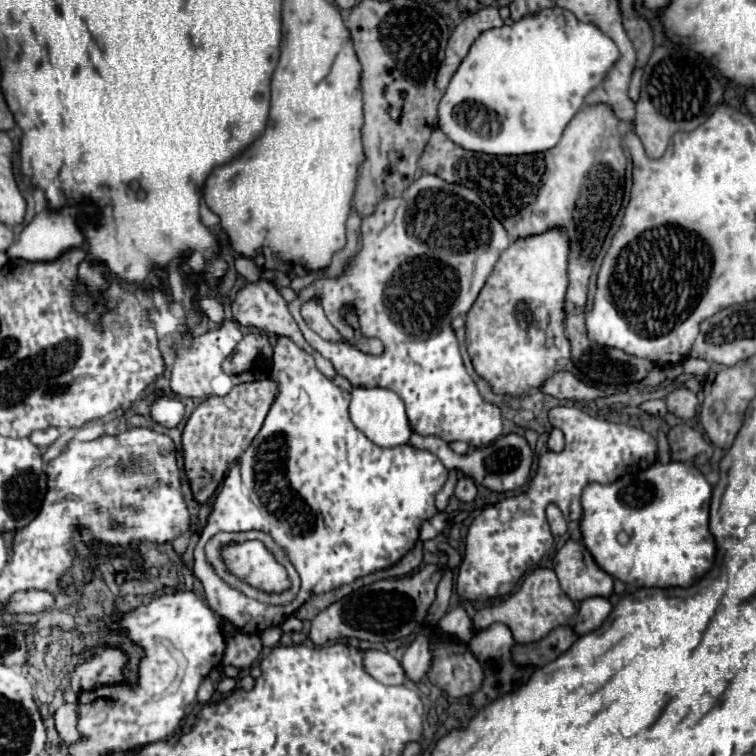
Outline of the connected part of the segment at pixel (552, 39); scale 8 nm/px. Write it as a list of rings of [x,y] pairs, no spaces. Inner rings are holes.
[[[563,8],[529,14],[513,26],[483,32],[463,58],[439,102],[439,128],[461,148],[485,154],[533,154],[553,148],[565,126],[583,106],[583,98],[597,88],[619,58],[615,42],[593,24],[579,22]]]

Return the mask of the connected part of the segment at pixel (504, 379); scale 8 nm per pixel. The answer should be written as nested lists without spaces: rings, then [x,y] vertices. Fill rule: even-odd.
[[[549,228],[539,236],[515,240],[499,258],[495,270],[479,292],[475,304],[465,316],[467,352],[479,376],[483,376],[497,394],[521,396],[529,388],[539,388],[549,376],[559,370],[573,370],[571,346],[565,336],[563,300],[567,292],[567,260],[569,238],[561,228]]]

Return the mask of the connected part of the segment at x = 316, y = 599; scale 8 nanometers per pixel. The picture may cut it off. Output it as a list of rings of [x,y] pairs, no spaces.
[[[351,584],[347,586],[341,586],[341,588],[335,588],[331,592],[325,592],[325,594],[319,594],[319,596],[311,596],[297,612],[297,616],[301,620],[313,620],[321,610],[325,610],[327,606],[331,606],[333,602],[341,600],[343,596],[347,596],[351,592]]]

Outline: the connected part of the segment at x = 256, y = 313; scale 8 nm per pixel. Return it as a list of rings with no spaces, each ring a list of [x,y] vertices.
[[[259,280],[259,282],[247,284],[243,290],[237,292],[237,298],[233,300],[233,318],[235,318],[241,326],[249,326],[249,328],[257,328],[257,330],[261,330],[261,332],[271,332],[271,334],[281,334],[281,336],[291,338],[301,350],[305,350],[307,354],[311,354],[311,356],[315,358],[319,372],[323,372],[327,378],[333,378],[333,376],[337,374],[335,368],[333,368],[333,364],[331,364],[327,358],[323,358],[315,348],[311,348],[311,346],[307,344],[307,340],[303,338],[303,334],[301,334],[301,330],[299,330],[297,322],[293,320],[293,316],[291,316],[291,312],[289,312],[287,306],[289,306],[289,304],[283,300],[283,296],[279,294],[279,290],[275,288],[273,282],[269,282],[269,280]]]

